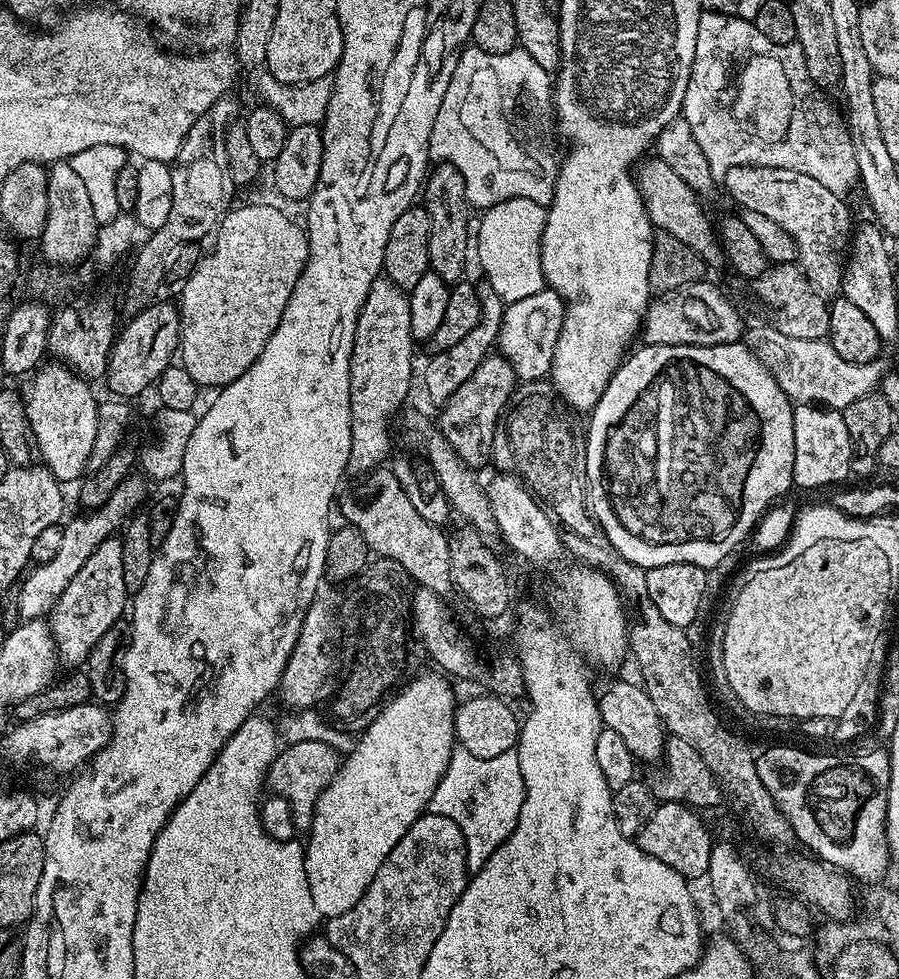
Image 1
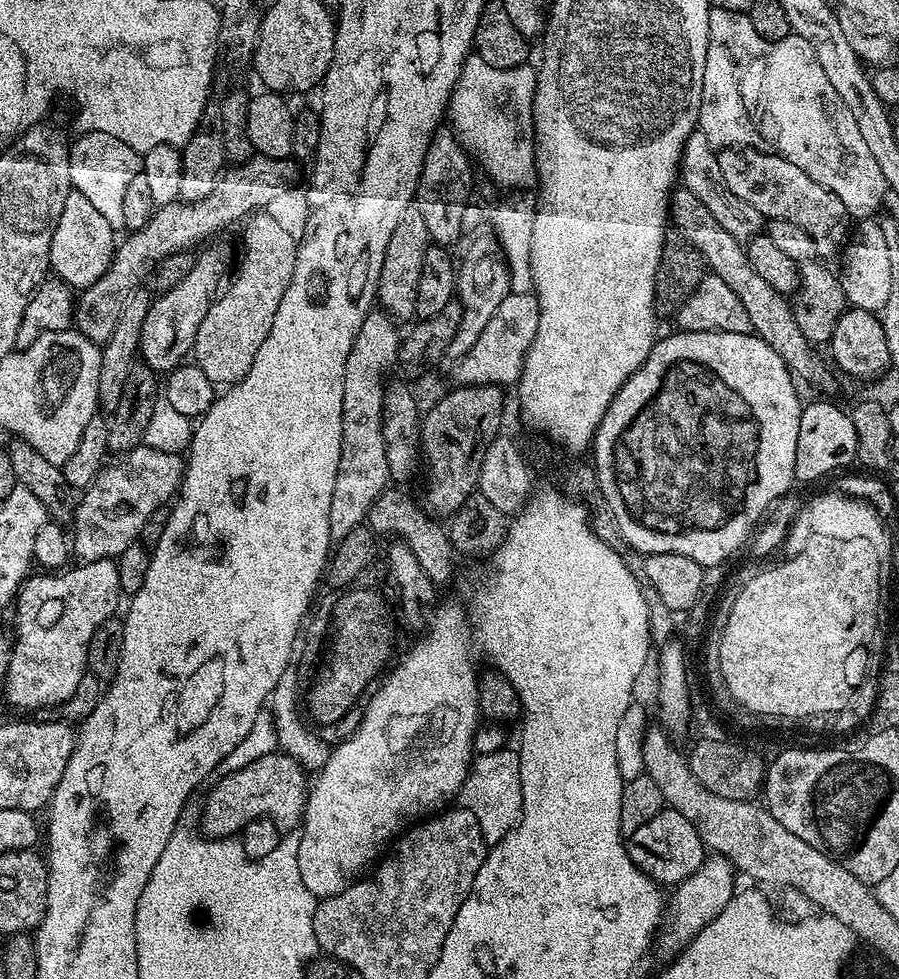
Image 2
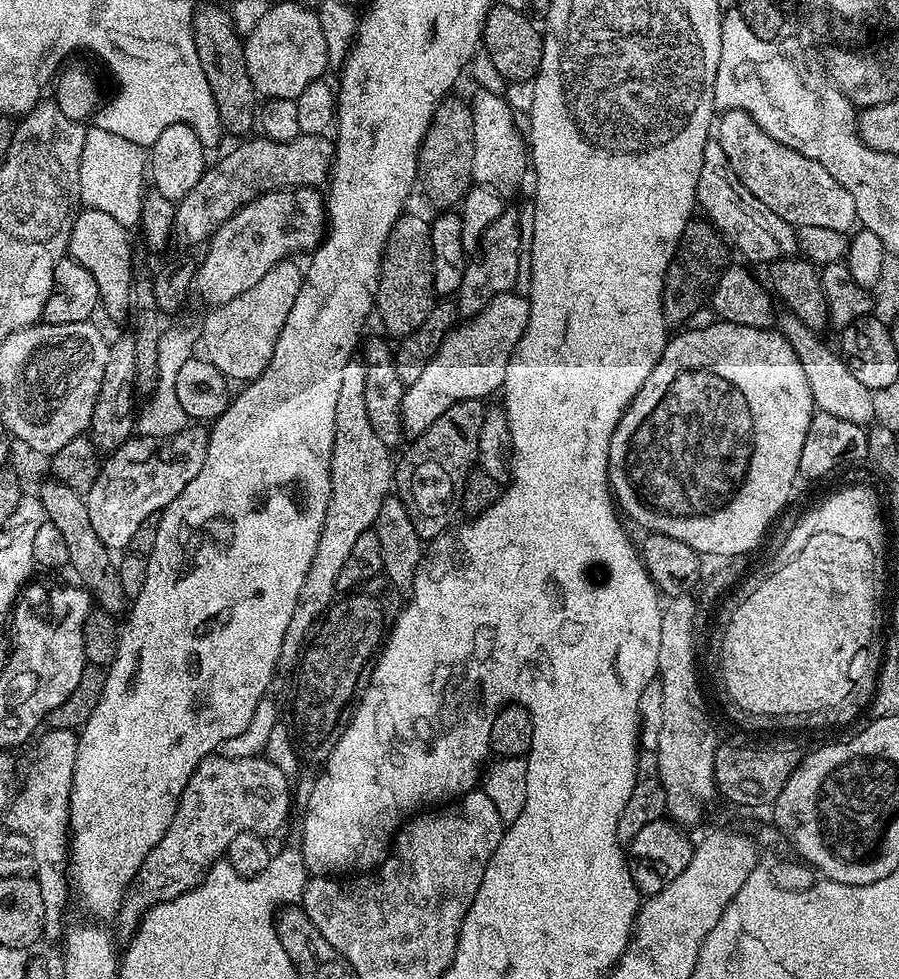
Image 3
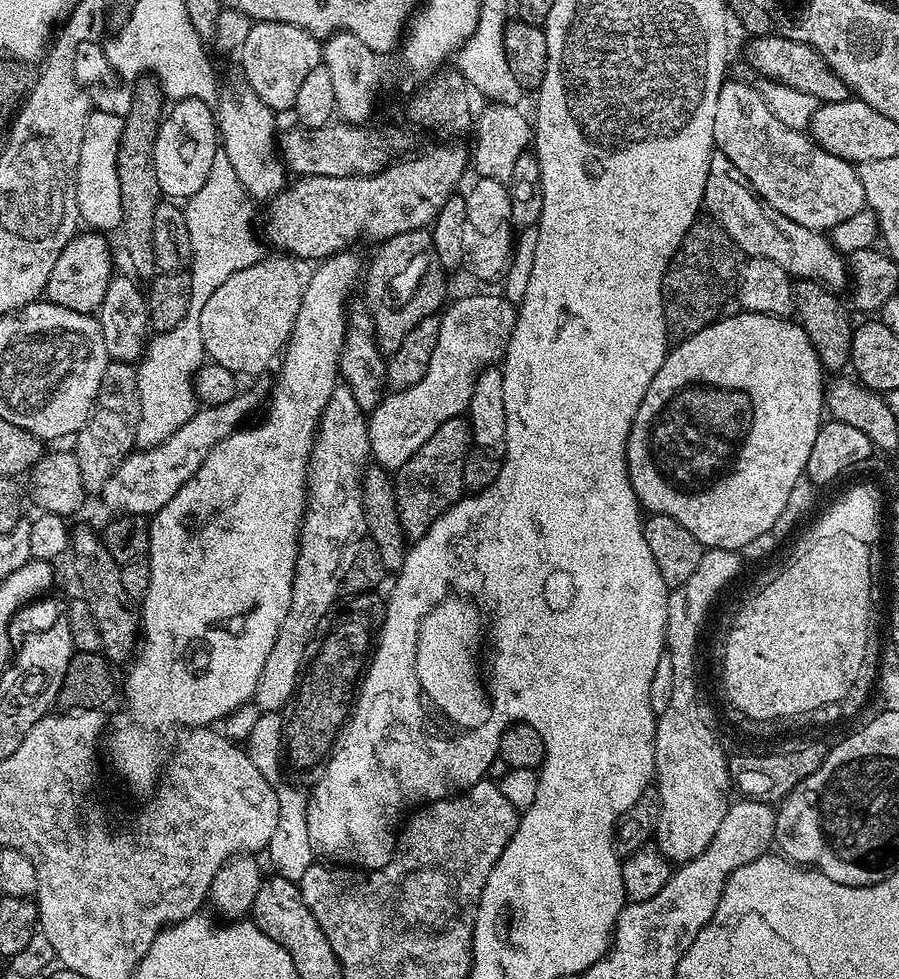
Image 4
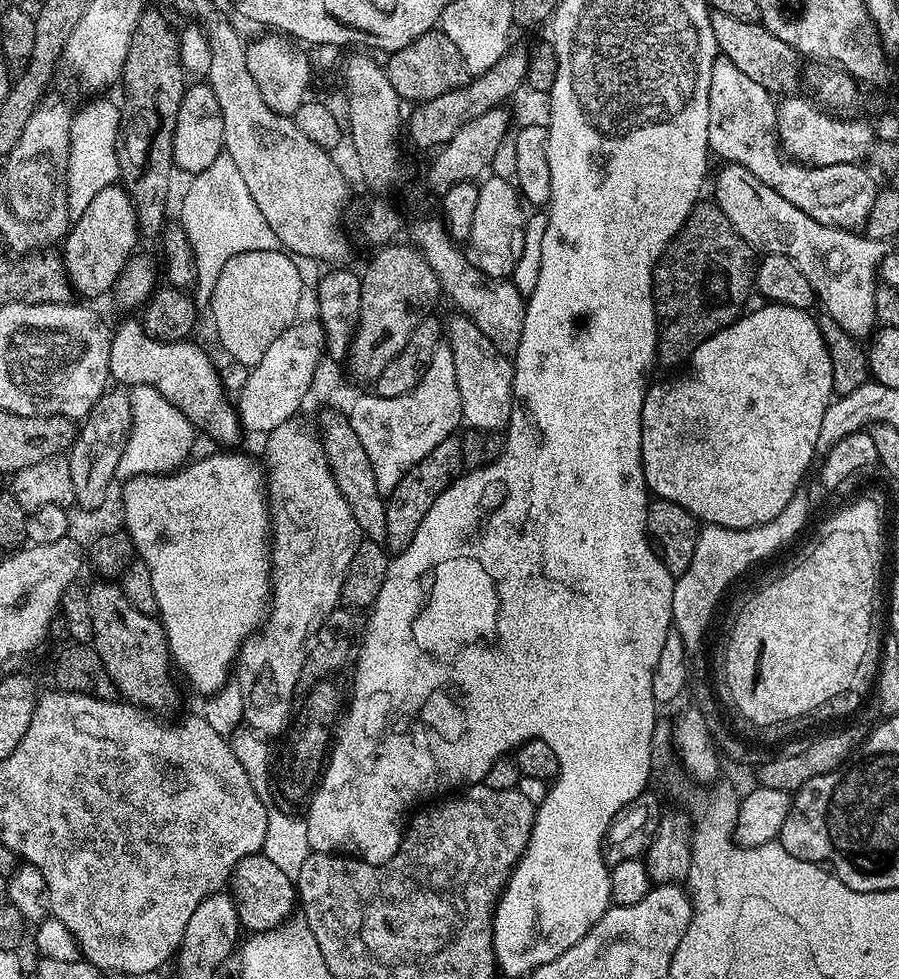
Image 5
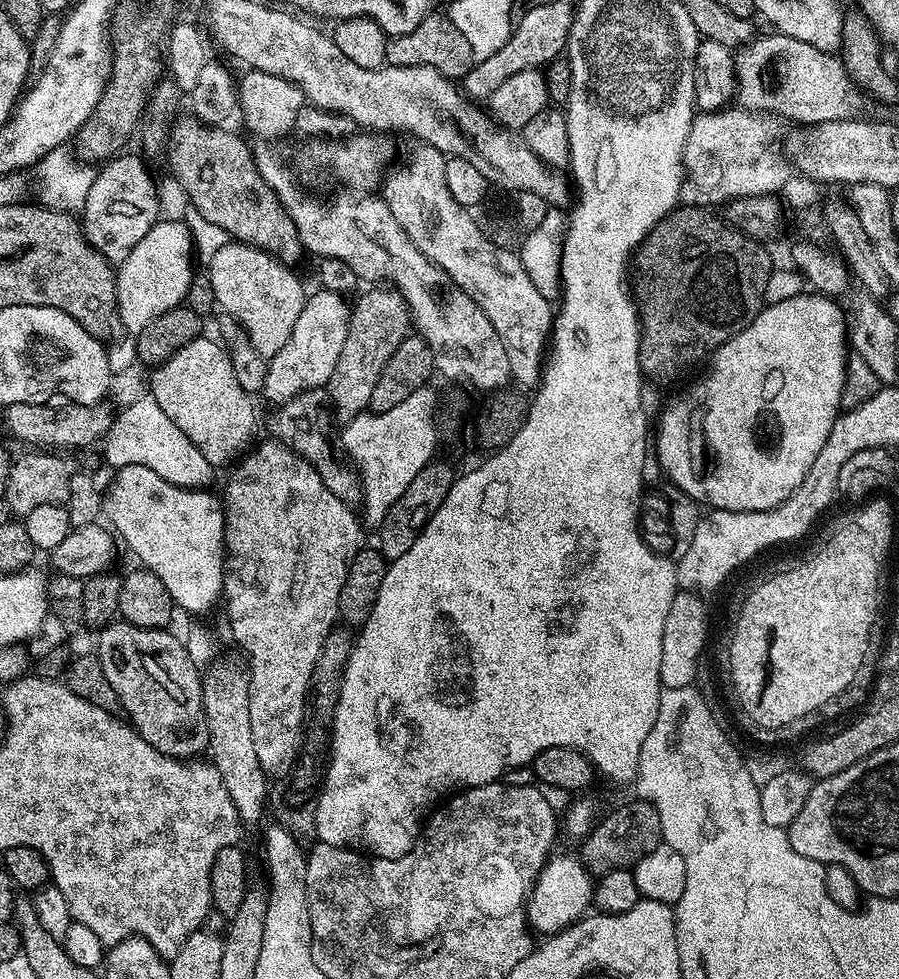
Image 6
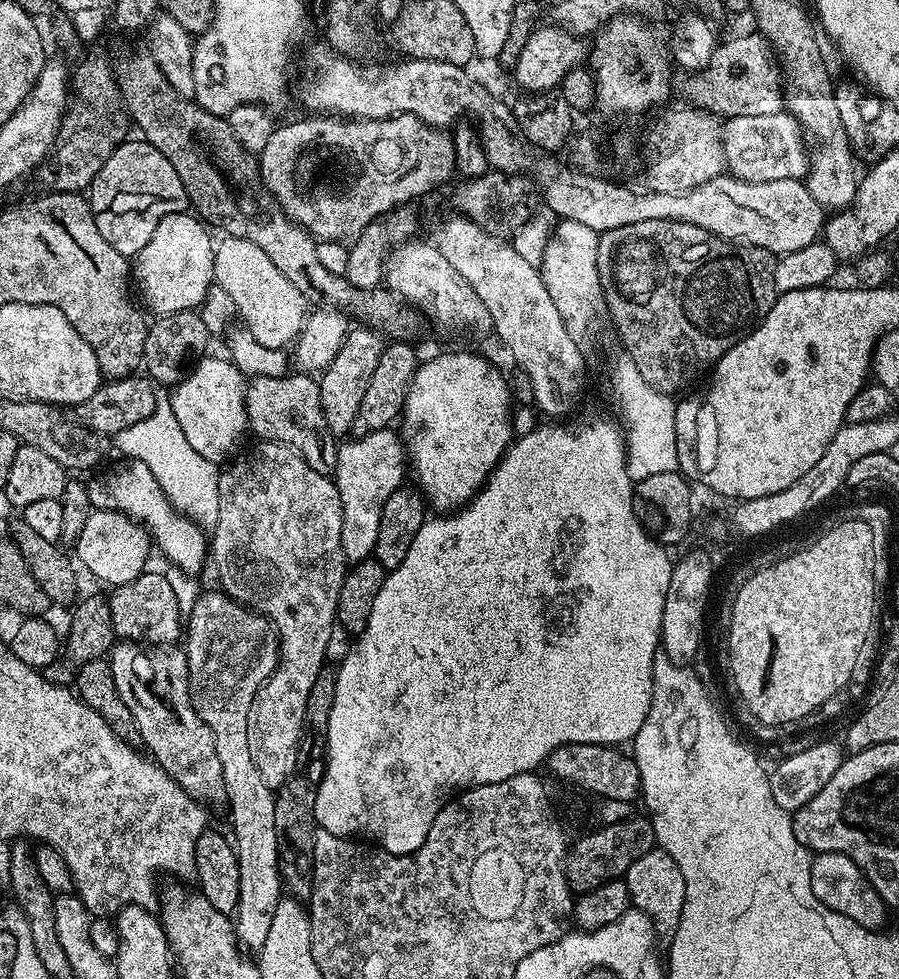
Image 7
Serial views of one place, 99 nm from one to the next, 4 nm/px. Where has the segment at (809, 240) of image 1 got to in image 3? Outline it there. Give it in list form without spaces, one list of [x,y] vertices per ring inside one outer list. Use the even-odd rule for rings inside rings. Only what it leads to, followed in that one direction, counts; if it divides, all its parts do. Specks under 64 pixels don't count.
[[[730,108],[723,113],[724,116],[718,120],[718,139],[722,150],[726,150],[726,158],[732,167],[732,175],[738,181],[745,192],[749,192],[754,199],[762,202],[764,208],[769,208],[778,218],[782,218],[787,224],[796,228],[802,226],[822,226],[826,230],[835,232],[851,233],[857,227],[858,221],[854,210],[854,198],[850,198],[850,190],[842,186],[818,162],[798,154],[790,146],[782,146],[770,134],[766,134],[741,108]]]

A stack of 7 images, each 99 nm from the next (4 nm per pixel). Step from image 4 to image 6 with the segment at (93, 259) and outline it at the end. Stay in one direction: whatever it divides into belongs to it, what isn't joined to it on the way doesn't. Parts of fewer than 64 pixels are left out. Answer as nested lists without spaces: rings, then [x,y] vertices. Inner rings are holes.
[[[124,155],[113,156],[101,167],[105,167],[104,169],[100,168],[95,173],[93,185],[86,197],[85,208],[82,211],[82,227],[88,245],[98,254],[106,257],[109,264],[113,266],[120,265],[126,258],[126,254],[130,254],[130,250],[134,250],[134,246],[138,246],[138,242],[142,242],[142,238],[146,238],[146,234],[155,226],[161,215],[160,200],[156,197],[156,184],[152,181],[147,166],[136,156]]]

